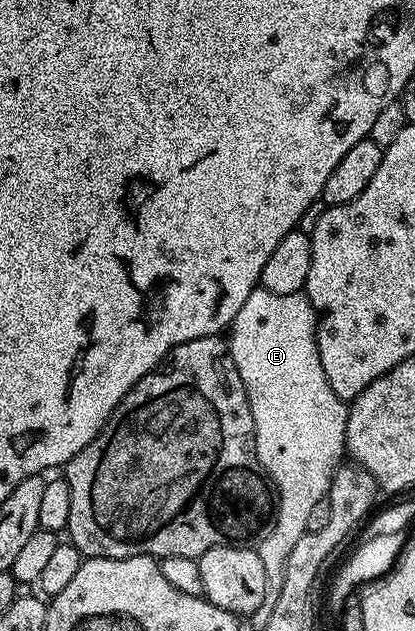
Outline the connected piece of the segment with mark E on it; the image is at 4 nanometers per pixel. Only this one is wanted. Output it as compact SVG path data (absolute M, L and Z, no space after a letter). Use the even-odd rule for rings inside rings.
M261 285L255 287L252 293L248 293L248 301L240 305L240 313L236 313L228 328L228 346L232 361L240 373L240 381L244 381L252 409L258 460L276 492L276 514L273 516L272 526L256 547L260 561L264 561L266 574L266 592L262 605L269 612L280 598L280 589L284 589L284 565L288 565L288 553L292 553L296 541L300 541L300 537L306 534L308 516L316 501L329 496L334 472L343 462L348 403L347 400L336 397L332 385L328 385L328 377L324 377L318 352L318 317L314 314L310 298L302 291L280 296Z

